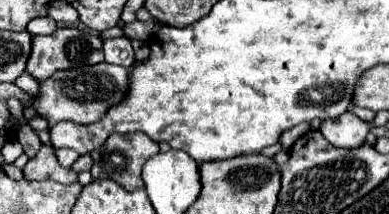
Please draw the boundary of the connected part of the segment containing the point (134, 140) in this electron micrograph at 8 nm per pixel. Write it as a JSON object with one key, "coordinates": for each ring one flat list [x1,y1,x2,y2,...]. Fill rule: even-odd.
{"coordinates":[[134,132,134,134,112,134,98,150,90,152,92,160,94,160,94,166,92,166,92,176,94,178,110,178,114,182,118,182,120,186,124,186,126,190,136,190,136,188,144,188,144,182,142,182,142,166,144,162,158,154,158,144,148,138,146,134,142,132]]}

